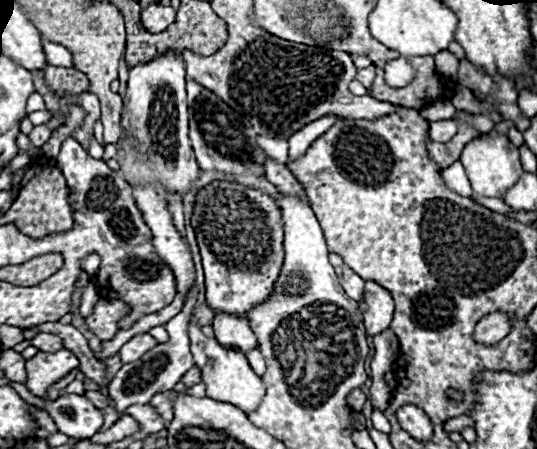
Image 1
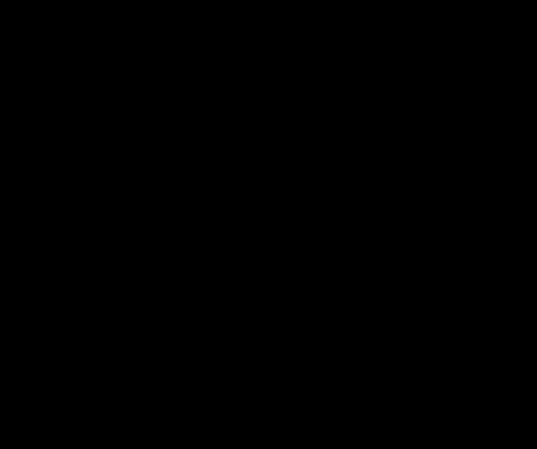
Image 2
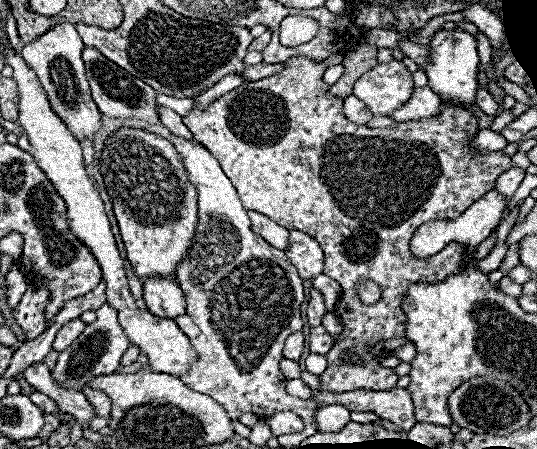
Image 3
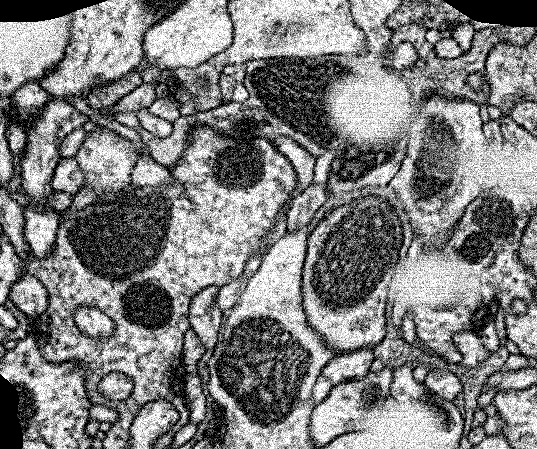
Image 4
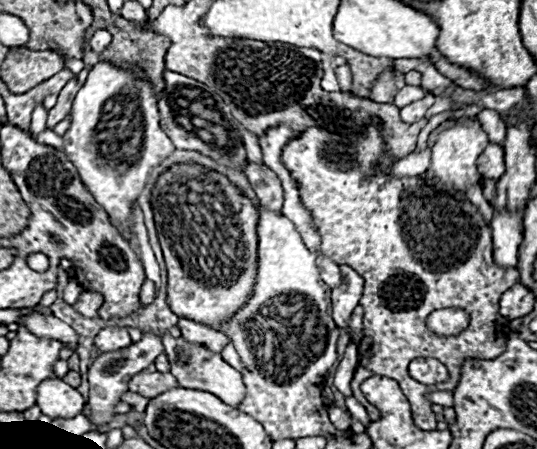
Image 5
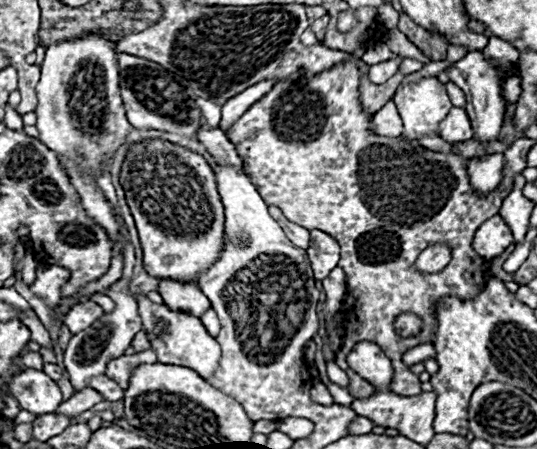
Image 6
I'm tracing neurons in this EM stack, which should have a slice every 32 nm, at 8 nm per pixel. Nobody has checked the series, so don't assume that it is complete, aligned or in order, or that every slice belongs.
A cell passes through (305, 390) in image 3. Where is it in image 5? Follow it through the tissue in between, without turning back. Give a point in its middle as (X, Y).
(341, 420)

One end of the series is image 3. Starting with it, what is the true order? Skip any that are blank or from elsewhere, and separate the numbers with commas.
3, 1, 6, 4, 5

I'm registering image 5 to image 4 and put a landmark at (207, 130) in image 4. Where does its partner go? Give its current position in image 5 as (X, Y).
(367, 121)

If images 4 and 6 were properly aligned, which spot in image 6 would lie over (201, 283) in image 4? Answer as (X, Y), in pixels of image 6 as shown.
(326, 228)

